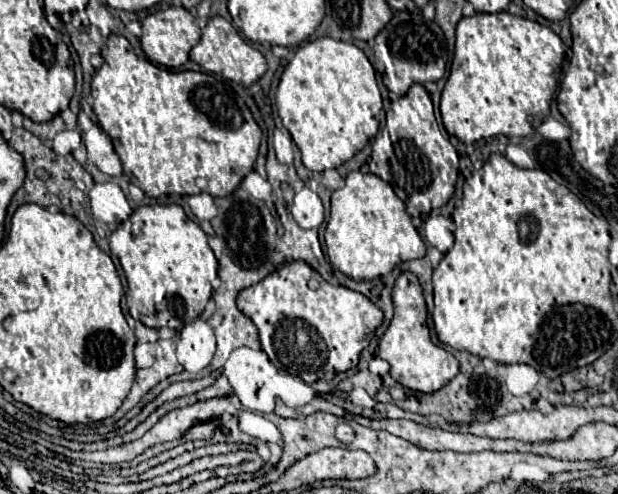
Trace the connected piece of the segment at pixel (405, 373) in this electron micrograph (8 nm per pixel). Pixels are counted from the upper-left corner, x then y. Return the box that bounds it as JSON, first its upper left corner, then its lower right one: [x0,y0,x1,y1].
[379,271,459,393]

